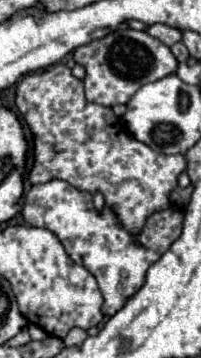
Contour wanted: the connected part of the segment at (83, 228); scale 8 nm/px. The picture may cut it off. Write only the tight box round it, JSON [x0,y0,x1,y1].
[22,180,184,316]

